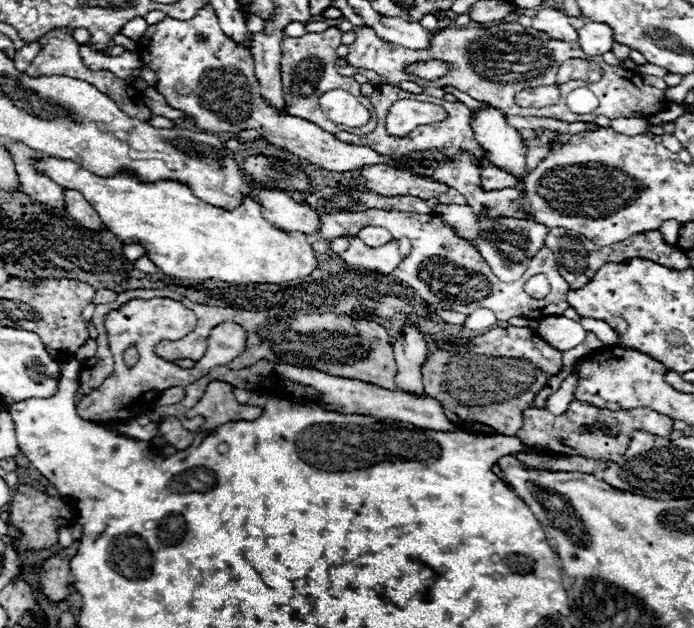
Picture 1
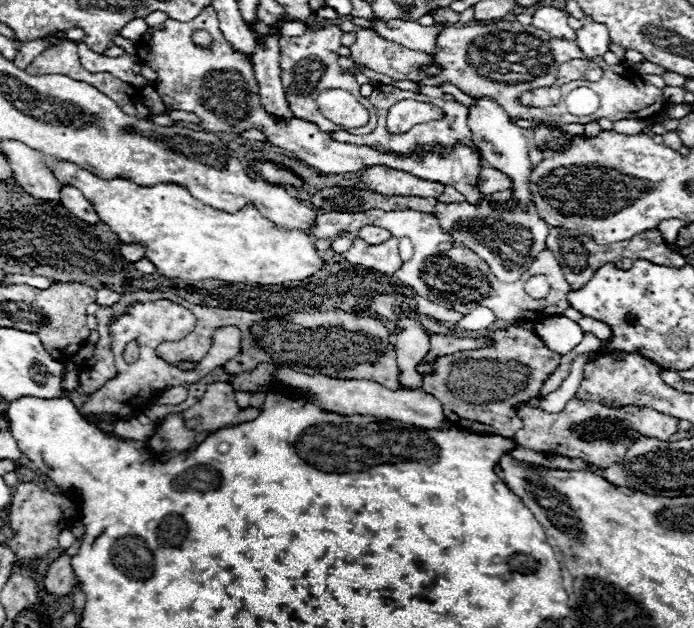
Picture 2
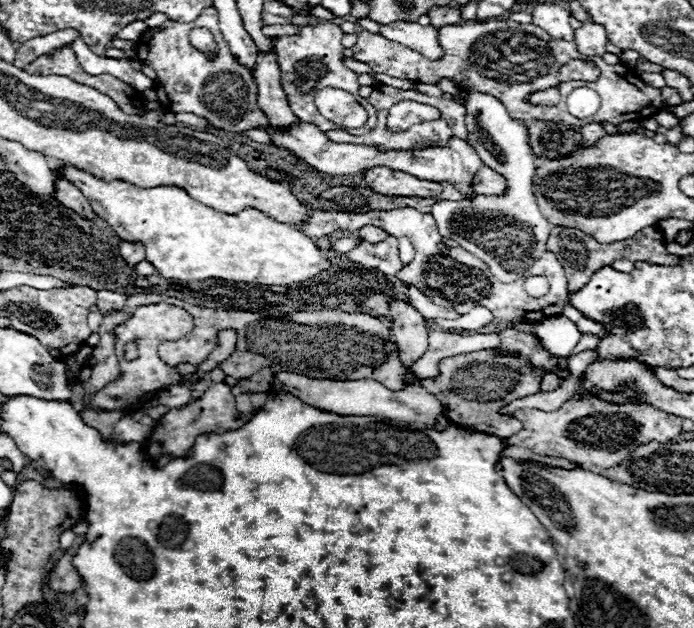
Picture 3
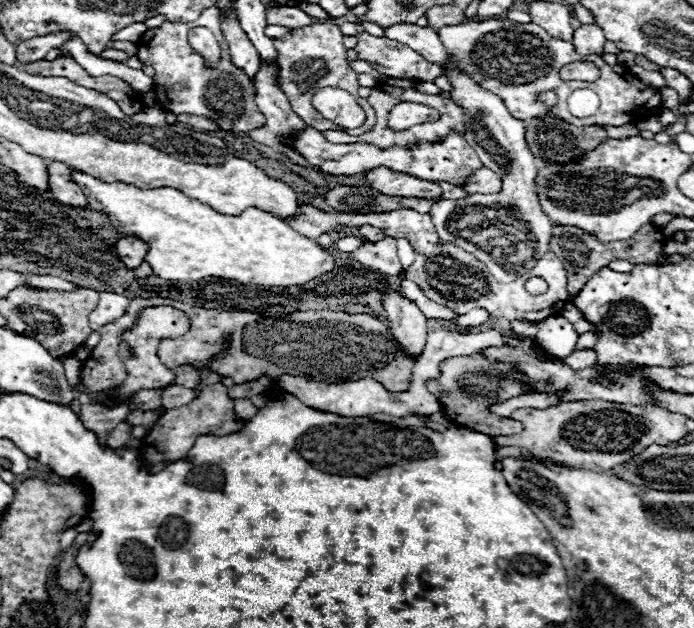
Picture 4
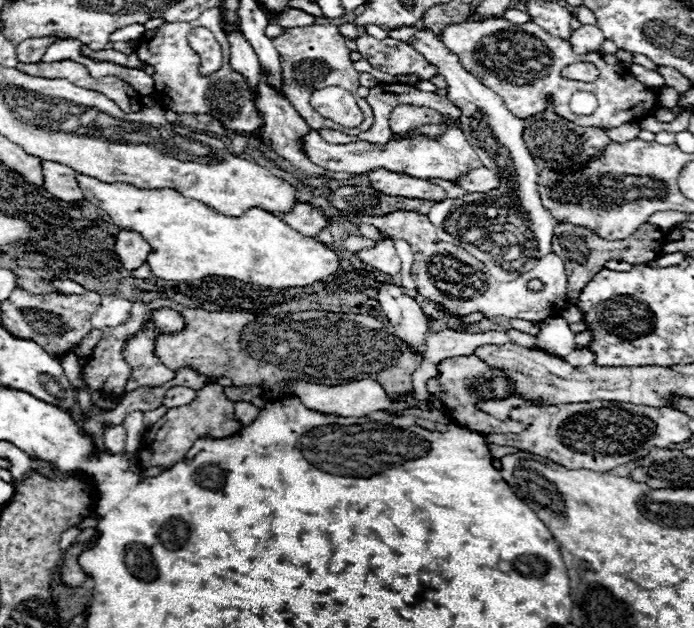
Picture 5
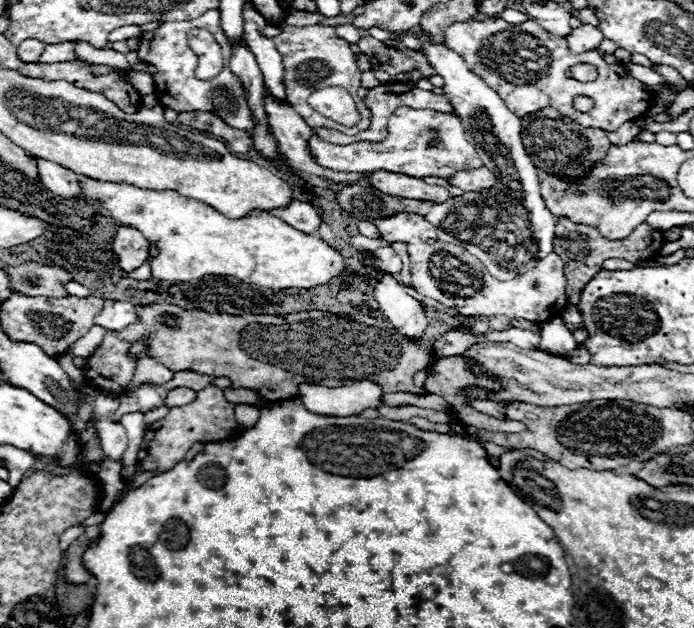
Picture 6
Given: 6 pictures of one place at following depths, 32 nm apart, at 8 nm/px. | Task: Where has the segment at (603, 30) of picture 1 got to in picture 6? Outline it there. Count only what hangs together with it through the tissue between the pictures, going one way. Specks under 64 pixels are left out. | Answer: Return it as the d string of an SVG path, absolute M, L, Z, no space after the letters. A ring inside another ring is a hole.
M582 24L580 28L572 30L566 40L568 40L568 46L570 46L572 52L582 54L582 52L588 52L588 50L596 50L598 44L604 40L604 36L596 26Z

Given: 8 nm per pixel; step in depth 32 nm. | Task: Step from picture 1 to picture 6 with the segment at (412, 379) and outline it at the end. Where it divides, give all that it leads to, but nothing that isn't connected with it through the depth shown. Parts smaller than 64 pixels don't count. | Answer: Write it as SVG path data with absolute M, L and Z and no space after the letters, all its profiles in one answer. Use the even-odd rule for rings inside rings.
M382 274L382 280L376 284L376 302L380 310L390 320L396 332L408 336L410 340L422 340L428 320L418 300L406 294L406 288L398 284L392 274Z

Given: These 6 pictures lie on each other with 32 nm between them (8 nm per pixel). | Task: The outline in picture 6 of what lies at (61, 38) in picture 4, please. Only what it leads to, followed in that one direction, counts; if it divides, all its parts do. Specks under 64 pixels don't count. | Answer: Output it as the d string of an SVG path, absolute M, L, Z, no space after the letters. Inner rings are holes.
M24 40L20 46L18 46L18 58L22 62L38 62L40 54L44 52L46 44L40 42L40 40Z

